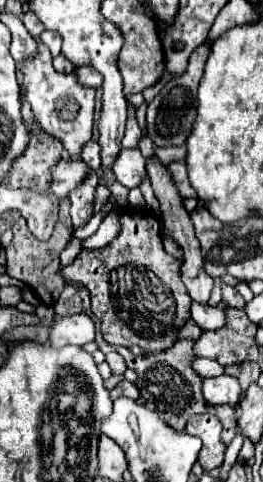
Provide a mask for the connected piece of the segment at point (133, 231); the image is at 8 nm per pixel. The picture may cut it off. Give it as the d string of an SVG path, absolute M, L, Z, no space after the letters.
M146 210L122 212L120 234L100 250L82 250L76 260L68 266L60 266L62 280L66 284L80 282L90 290L92 314L102 322L102 336L114 346L140 346L144 352L168 350L176 342L178 330L190 318L190 296L180 278L180 262L168 254L162 246L162 224L160 218Z

